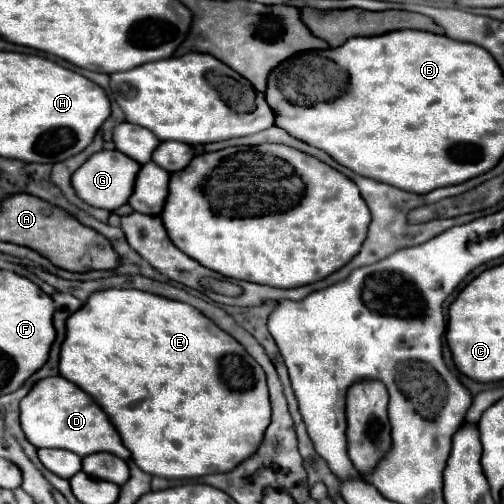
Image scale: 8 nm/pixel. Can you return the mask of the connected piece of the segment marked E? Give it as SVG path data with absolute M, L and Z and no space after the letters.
M134 288L94 292L66 322L60 374L88 392L110 416L132 460L162 478L196 478L230 472L260 446L270 424L270 396L262 366L194 306Z

